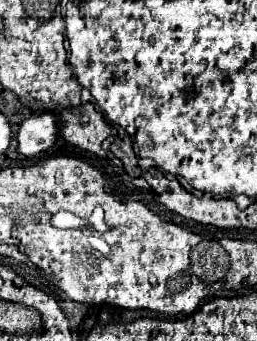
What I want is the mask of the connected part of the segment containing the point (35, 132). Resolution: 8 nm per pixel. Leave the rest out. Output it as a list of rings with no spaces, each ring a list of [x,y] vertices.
[[[50,112],[44,114],[34,114],[26,118],[16,134],[18,142],[18,152],[22,156],[36,156],[44,150],[48,150],[58,136],[58,124]]]

